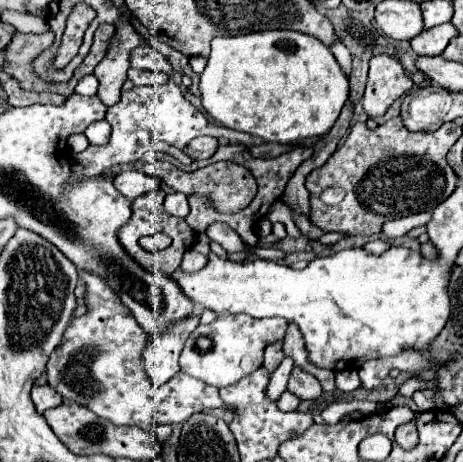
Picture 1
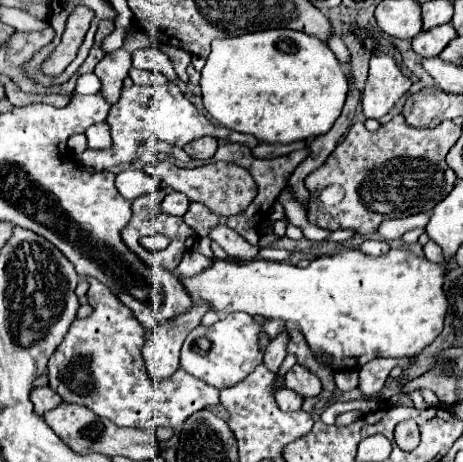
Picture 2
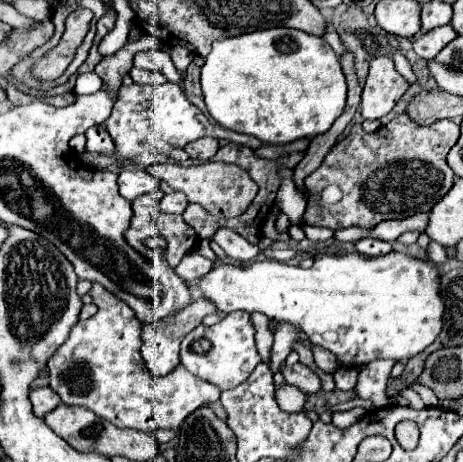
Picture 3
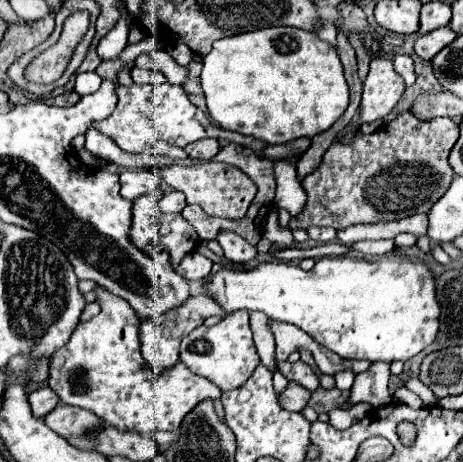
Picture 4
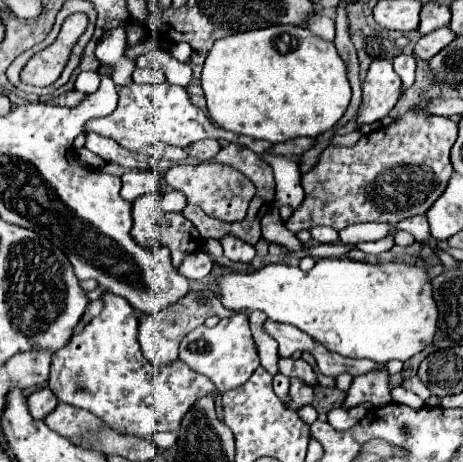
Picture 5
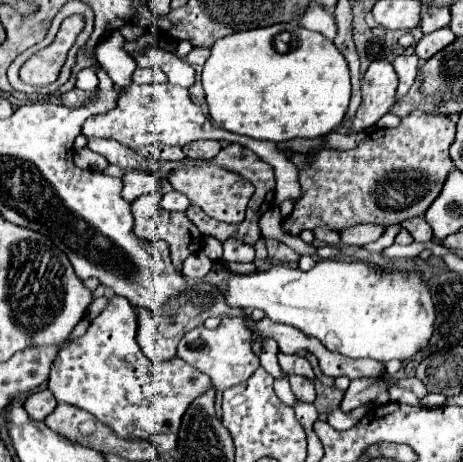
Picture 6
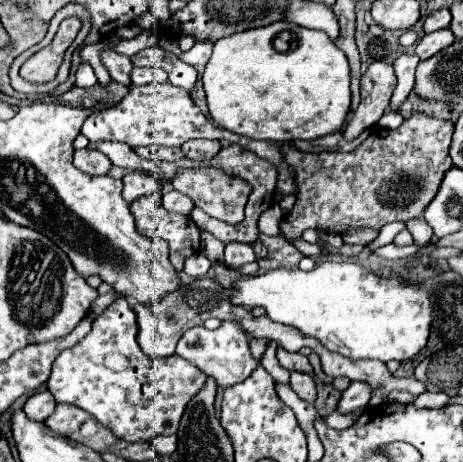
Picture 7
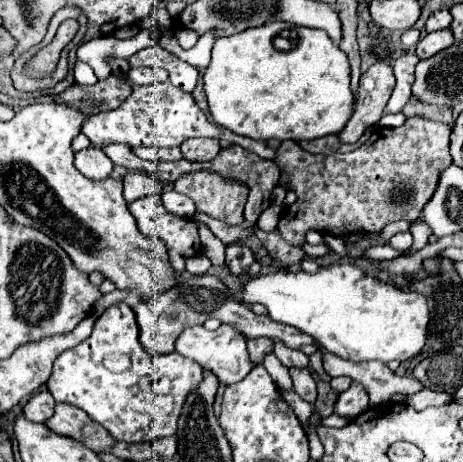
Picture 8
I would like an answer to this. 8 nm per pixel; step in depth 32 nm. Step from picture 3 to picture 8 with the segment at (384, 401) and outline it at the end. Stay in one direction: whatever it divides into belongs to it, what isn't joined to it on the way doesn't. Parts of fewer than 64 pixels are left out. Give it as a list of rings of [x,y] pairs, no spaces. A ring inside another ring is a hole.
[[[356,382],[346,392],[342,392],[334,404],[334,412],[340,416],[358,416],[366,408],[368,408],[368,394]]]

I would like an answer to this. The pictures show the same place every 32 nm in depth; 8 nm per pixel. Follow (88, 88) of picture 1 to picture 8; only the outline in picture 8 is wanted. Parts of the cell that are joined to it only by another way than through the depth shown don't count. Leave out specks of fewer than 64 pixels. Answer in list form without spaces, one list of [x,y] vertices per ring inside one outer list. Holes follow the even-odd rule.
[[[76,62],[76,66],[74,66],[74,70],[78,72],[78,84],[84,84],[84,86],[88,86],[88,84],[96,84],[98,82],[98,78],[96,78],[96,74],[92,72],[92,68],[86,64],[86,62]]]

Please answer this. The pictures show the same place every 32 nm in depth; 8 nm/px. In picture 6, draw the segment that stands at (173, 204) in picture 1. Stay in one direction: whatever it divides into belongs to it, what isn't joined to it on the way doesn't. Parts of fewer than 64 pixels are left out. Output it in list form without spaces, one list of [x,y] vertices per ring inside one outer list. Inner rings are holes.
[[[172,190],[172,192],[164,194],[160,206],[162,206],[164,210],[168,210],[168,212],[186,212],[186,210],[190,208],[190,200],[188,200],[184,194]]]

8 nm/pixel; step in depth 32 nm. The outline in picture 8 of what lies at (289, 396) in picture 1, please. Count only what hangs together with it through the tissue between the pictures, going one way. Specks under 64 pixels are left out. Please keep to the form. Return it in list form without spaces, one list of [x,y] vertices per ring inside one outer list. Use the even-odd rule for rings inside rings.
[[[290,368],[290,376],[294,382],[294,392],[306,400],[306,402],[316,402],[316,382],[306,368]]]

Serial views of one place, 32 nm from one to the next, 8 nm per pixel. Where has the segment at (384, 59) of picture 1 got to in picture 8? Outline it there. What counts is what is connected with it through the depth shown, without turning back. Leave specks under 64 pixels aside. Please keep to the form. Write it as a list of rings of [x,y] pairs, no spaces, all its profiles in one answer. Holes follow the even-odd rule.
[[[374,64],[360,76],[356,110],[346,128],[338,134],[338,140],[342,144],[356,142],[366,132],[366,128],[378,124],[384,106],[394,90],[394,84],[396,80],[388,64]]]

